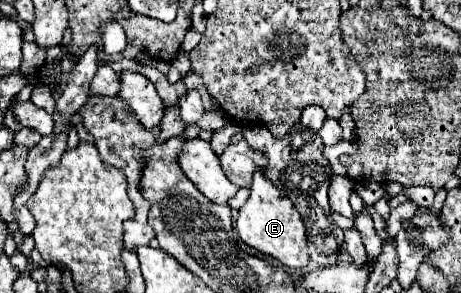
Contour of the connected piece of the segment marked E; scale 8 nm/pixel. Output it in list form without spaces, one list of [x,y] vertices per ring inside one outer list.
[[[262,172],[254,174],[254,182],[250,188],[248,202],[238,210],[236,230],[244,244],[258,250],[260,254],[268,254],[290,268],[304,268],[310,260],[308,254],[308,242],[306,242],[306,228],[302,224],[302,218],[290,198],[272,186]]]

